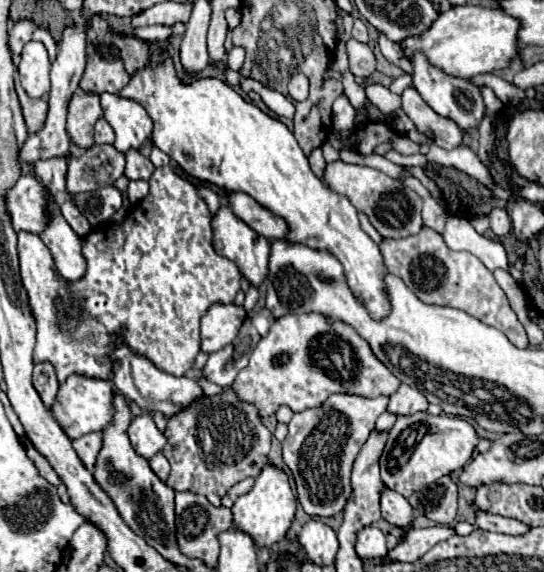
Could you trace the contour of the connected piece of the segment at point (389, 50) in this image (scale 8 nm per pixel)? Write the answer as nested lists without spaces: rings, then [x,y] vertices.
[[[380,35],[380,49],[382,49],[382,55],[384,55],[390,63],[398,65],[398,67],[400,67],[402,71],[406,71],[406,73],[412,73],[410,61],[398,51],[396,45],[392,45],[392,41],[388,41],[384,35]]]

